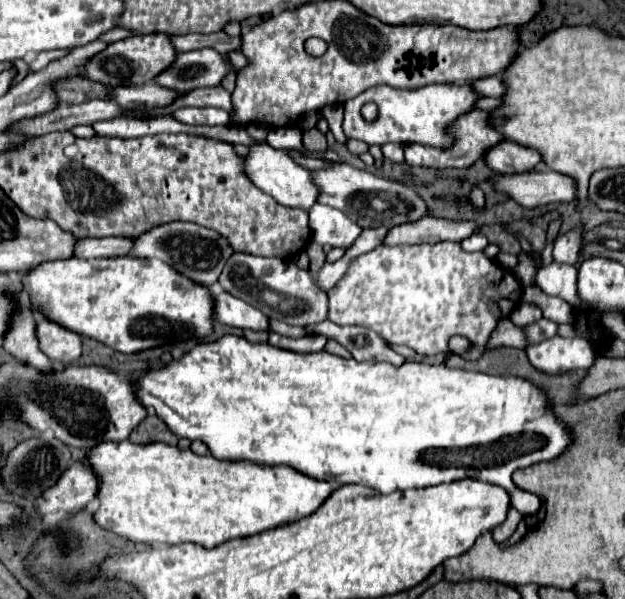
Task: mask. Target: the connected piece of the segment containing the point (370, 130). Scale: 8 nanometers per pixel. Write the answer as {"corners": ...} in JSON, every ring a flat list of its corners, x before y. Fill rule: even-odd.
{"corners":[[429,84,417,90,399,90,391,86,375,86,367,92,361,92,353,100,345,104,345,118,343,118,343,130,347,138,363,140,369,146,371,144,387,144,387,142,399,142,399,144,429,144,429,146,449,146,453,142,451,136,445,134,445,128,463,112,469,112,475,104,477,96,469,90,469,86,461,84],[365,102,377,104,377,118,365,120,361,116,361,108]]}

